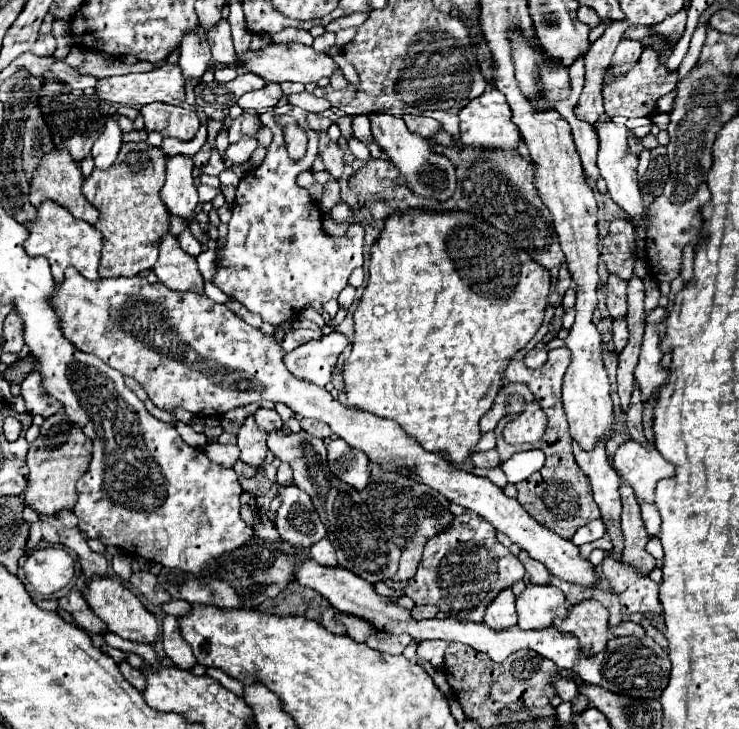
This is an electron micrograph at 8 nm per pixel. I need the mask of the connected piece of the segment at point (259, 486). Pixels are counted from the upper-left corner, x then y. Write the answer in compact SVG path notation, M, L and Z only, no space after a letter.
M263 467L257 469L257 475L255 475L255 477L241 477L239 483L241 483L241 487L243 487L245 491L249 491L249 493L253 493L253 495L256 496L267 493L272 486L267 477L265 477L265 473L263 473Z

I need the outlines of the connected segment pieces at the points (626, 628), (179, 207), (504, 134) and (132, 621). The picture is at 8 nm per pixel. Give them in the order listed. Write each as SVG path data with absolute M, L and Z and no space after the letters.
M623 621L623 623L619 623L619 625L615 627L615 635L635 635L635 637L643 639L643 637L645 637L645 629L643 629L641 625L637 625L637 623Z
M173 155L167 159L167 181L161 189L161 199L171 215L187 219L188 224L194 218L194 210L198 204L198 193L193 183L193 159L189 155Z
M487 89L481 97L467 103L461 109L459 119L461 119L461 143L463 146L487 147L487 149L509 153L509 151L515 151L521 143L521 133L513 123L511 107L509 107L505 95L497 89Z
M93 579L93 583L87 583L85 591L83 591L85 601L89 603L89 607L93 609L95 615L99 615L99 619L107 625L107 629L123 639L135 641L135 643L149 643L155 645L157 641L157 633L159 633L159 625L157 619L151 611L147 611L141 601L121 585L119 579Z

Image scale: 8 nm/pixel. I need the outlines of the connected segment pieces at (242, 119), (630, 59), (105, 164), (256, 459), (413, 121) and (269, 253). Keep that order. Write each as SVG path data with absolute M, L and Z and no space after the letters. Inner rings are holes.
M243 111L234 119L228 128L228 139L230 144L236 143L245 135L255 135L259 129L259 119L253 115L253 111Z
M623 39L623 41L617 45L617 51L615 51L613 61L611 61L611 65L613 65L613 73L623 75L623 73L625 73L625 71L639 59L641 51L643 51L643 47L641 47L639 41Z
M109 119L105 125L105 131L95 141L93 151L91 151L91 155L95 159L95 167L103 169L103 171L109 169L119 153L119 147L121 147L121 129L115 119Z
M247 417L237 433L237 447L241 449L241 461L251 467L259 467L269 453L265 441L267 433L255 425L253 417Z
M403 115L401 117L405 121L405 125L413 131L413 133L419 133L421 137L425 139L431 139L433 133L437 133L441 127L437 121L429 119L429 117L415 117L415 115Z
M279 105L273 113L263 113L261 123L267 125L273 131L273 141L267 149L265 161L249 171L241 183L237 185L237 197L233 201L233 217L229 221L229 233L221 247L217 247L217 271L211 279L215 287L219 287L225 295L231 299L243 303L251 313L257 313L263 317L263 321L271 325L281 325L289 319L293 319L301 309L305 309L309 303L319 301L327 303L331 299L337 299L341 289L347 285L347 279L353 269L363 265L363 227L359 223L349 225L347 237L329 237L321 229L321 211L319 205L311 199L309 191L297 185L297 175L311 169L313 161L317 159L317 131L313 131L305 123L305 111L291 107L291 105ZM277 115L289 115L297 121L301 129L305 129L309 143L307 143L307 155L301 161L293 161L287 155L285 149L285 137L275 121Z

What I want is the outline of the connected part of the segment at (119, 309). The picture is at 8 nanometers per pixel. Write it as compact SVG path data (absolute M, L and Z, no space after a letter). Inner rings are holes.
M69 267L69 269L67 269L67 271L65 271L65 281L63 281L63 283L61 283L61 285L57 285L57 289L55 289L55 299L53 299L53 305L55 305L55 307L57 307L57 313L59 313L59 319L61 319L61 321L59 321L59 323L61 323L61 327L63 327L63 335L67 335L67 339L71 339L71 341L73 341L73 345L75 345L75 347L79 347L79 349L81 349L81 351L85 351L85 353L93 353L93 355L97 355L97 357L99 357L99 359L103 359L103 361L105 361L105 363L107 363L107 365L109 365L109 367L113 367L113 369L117 369L117 371L121 371L121 373L123 373L123 375L127 375L127 377L135 377L135 379L137 379L137 381L139 381L139 383L141 383L141 385L143 385L143 389L145 389L145 391L147 391L147 395L149 395L149 399L151 399L151 401L153 401L153 403L155 403L155 405L157 405L157 407L159 407L159 409L163 409L163 411L175 411L175 409L179 409L179 407L181 407L181 409L187 409L187 411L191 411L191 413L193 413L193 415L197 415L197 417L221 417L221 415L225 415L225 413L227 413L227 411L231 411L231 409L235 409L235 407L243 407L243 405L249 405L249 403L261 403L261 401L273 401L273 403L285 403L285 405L287 405L287 407L291 407L291 411L293 411L293 413L297 413L297 415L301 415L301 417L309 417L309 419L315 419L315 421L323 421L323 423L327 423L327 425L329 425L329 427L331 427L331 431L333 431L333 433L335 433L335 435L337 435L337 437L341 437L341 439L345 439L345 441L347 441L347 443L349 443L349 445L351 445L351 447L353 447L353 449L359 449L359 451L363 451L363 453L365 453L365 455L367 455L367 457L369 457L369 459L371 459L371 461L373 461L373 463L379 463L379 465L385 465L385 463L391 463L391 465L393 465L393 467L397 467L397 471L399 471L399 467L401 467L401 471L411 471L411 473L413 473L413 475L415 475L415 477L421 477L421 483L425 483L425 485L429 485L429 487L433 487L433 489L435 489L435 491L439 491L439 493L441 493L441 495L443 495L443 497L447 497L447 499L449 499L449 501L451 501L451 503L457 503L457 505L461 505L461 507L465 507L465 509L469 509L469 511L475 511L475 513L477 513L477 515L481 515L481 517L483 517L483 519L485 519L485 521L489 521L489 523L491 523L491 525L493 525L493 527L495 527L495 529L497 529L497 531L501 531L501 533L505 533L505 535L507 535L507 537L509 537L509 539L511 539L511 541L513 541L513 543L515 543L515 545L519 545L519 547L521 547L521 549L523 549L523 551L527 551L527 553L529 553L529 557L533 557L533 559L537 559L537 561L541 561L541 563L543 563L543 565L545 565L545 567L547 567L547 569L549 569L549 571L551 571L551 573L553 573L553 575L557 575L557 577L561 577L561 579L565 579L565 581L569 581L569 583L579 583L579 585L595 585L595 579L597 579L597 575L595 575L595 567L593 567L593 565L591 565L591 563L589 563L589 559L583 559L583 557L581 557L581 555L579 555L579 547L577 547L577 545L573 545L573 541L571 541L571 539L563 539L563 537L559 537L559 535L557 535L557 533L553 533L553 531L551 531L551 529L547 529L547 527L541 527L541 523L537 523L537 521L535 521L535 519L533 519L533 517L531 517L531 515L529 515L529 513L527 513L527 511L525 511L525 509L523 509L523 507L521 507L521 503L519 503L519 501L517 501L517 499L511 499L511 497L507 497L507 495L505 495L505 493L503 493L503 489L501 489L501 487L497 487L497 485L495 485L495 483L491 483L491 481L489 481L489 479L487 479L487 477L477 477L477 475L473 475L473 473L467 473L467 471L463 471L463 469L457 469L457 467L455 467L455 465L451 465L451 463L447 463L447 461L445 461L445 459L443 459L443 457L441 457L441 455L437 455L437 453L427 453L427 451L423 451L423 447L419 447L419 445L417 445L417 443L415 443L415 441L413 441L413 439L411 439L411 437L409 437L409 435L405 435L405 433L403 433L403 431L401 431L401 427L399 427L399 425L397 425L397 423L391 423L391 421L387 421L387 419L381 419L381 417L375 417L375 415L373 415L373 413L365 413L365 411L359 411L359 409L349 409L349 407L345 407L345 405L341 405L341 403L339 403L339 401L337 401L337 399L333 399L333 397L331 397L331 393L329 393L329 391L327 391L327 389L325 389L325 387L319 387L319 385L315 385L315 383L309 383L309 381L305 381L305 379L299 379L299 377L295 377L295 375L291 375L291 373L289 373L289 371L287 371L287 367L285 367L285 363L283 363L283 357L285 357L285 351L283 351L283 349L281 349L281 345L279 345L279 341L277 341L277 339L275 339L275 337L273 337L273 335L265 335L265 333L261 333L261 331L259 331L259 329L257 329L257 327L251 327L251 325L247 325L247 323L245 323L245 321L243 321L243 319L241 319L241 317L239 317L239 315L235 315L235 313L233 313L233 311L229 311L229 309L227 309L227 307L225 307L225 305L219 305L219 303L213 303L213 301L211 301L211 299L209 299L209 297L205 297L205 295L197 295L197 293L179 293L179 291L171 291L171 289L167 289L167 287L165 287L165 285L163 285L163 283L149 283L149 281L147 281L147 279L143 279L143 277L111 277L111 279L99 279L99 281L89 281L89 279L85 279L85 277L81 277L81 273L79 273L79 271L77 271L77 269L73 269L73 267ZM167 349L173 349L173 351L175 351L175 349L181 349L181 351L183 351L183 349L193 349L193 351L195 351L195 353L197 353L197 359L195 359L195 361L191 361L191 363L187 363L187 361L183 361L183 357L181 357L181 355L171 355L171 353L169 353L169 351L167 351Z

